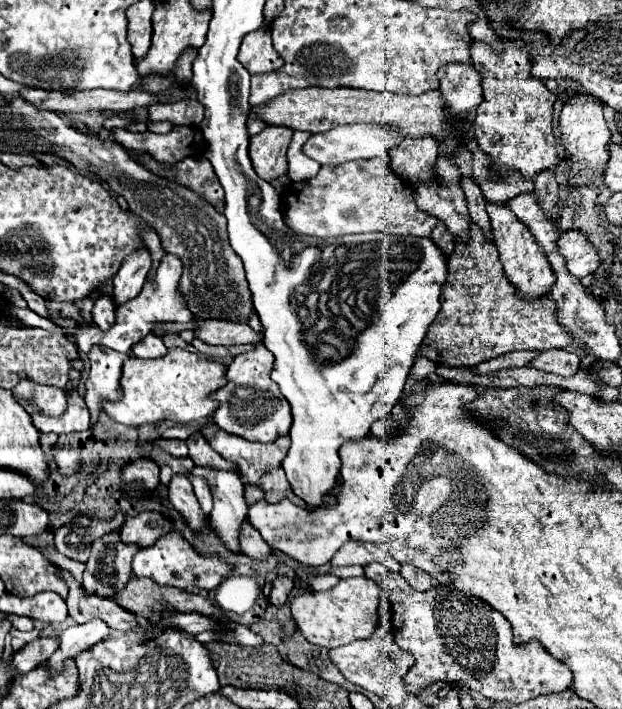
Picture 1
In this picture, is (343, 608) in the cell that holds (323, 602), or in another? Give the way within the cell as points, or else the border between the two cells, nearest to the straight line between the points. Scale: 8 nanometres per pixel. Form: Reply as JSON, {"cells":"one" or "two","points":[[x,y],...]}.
{"cells":"one","points":[[345,615],[345,607]]}

